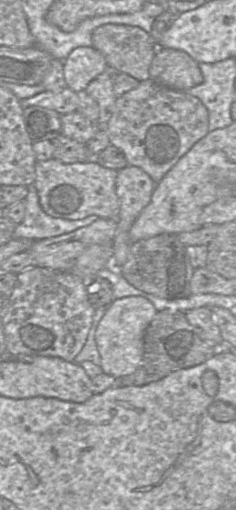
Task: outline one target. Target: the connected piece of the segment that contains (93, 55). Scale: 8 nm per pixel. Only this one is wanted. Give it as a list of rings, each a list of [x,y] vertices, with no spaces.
[[[78,47],[63,61],[66,87],[78,93],[100,75],[107,67],[104,56],[91,47]]]

